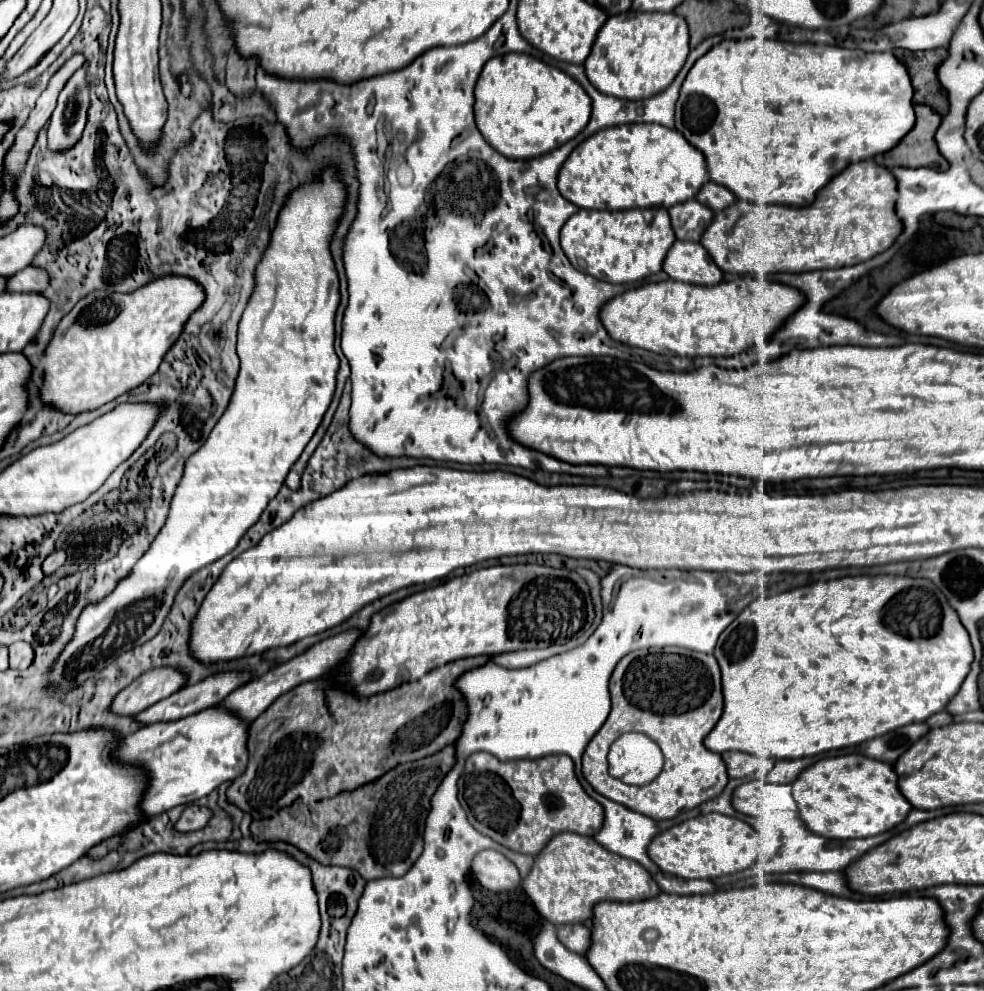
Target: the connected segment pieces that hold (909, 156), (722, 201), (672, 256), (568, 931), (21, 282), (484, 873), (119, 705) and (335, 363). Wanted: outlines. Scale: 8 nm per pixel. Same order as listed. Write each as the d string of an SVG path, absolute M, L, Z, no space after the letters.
M915 106L917 122L913 130L889 152L883 154L883 164L887 168L933 168L933 170L947 170L949 162L941 156L935 144L935 132L941 124L941 116L929 106Z
M707 182L701 192L697 194L697 200L705 206L709 206L713 212L719 212L723 208L729 208L731 202L735 202L735 196L731 194L731 190L727 190L725 186Z
M675 242L665 256L663 270L679 282L719 284L723 272L699 242Z
M583 924L557 926L557 936L571 952L577 952L577 954L585 954L587 948L591 946L591 930Z
M27 266L9 278L7 290L9 292L43 292L47 284L49 284L49 276L47 272L43 272L43 268Z
M483 850L473 858L471 866L479 884L491 892L511 892L521 886L519 870L497 850Z
M153 668L141 674L131 686L123 688L113 700L113 712L135 716L159 700L179 692L187 684L187 676L183 672L175 672L175 668Z
M339 166L327 168L319 182L307 182L299 188L299 192L291 192L291 196L287 196L287 204L283 206L283 212L279 212L279 222L271 232L271 246L267 246L267 252L263 252L263 260L259 260L259 268L255 270L255 294L251 294L239 322L237 354L241 360L241 374L237 378L231 404L207 442L189 458L185 476L173 496L167 522L145 556L135 564L131 576L121 580L113 594L105 600L91 604L81 612L73 640L65 646L51 672L53 686L71 690L71 686L77 684L65 682L83 682L109 664L115 658L115 652L129 650L135 642L143 644L151 640L159 632L185 578L191 572L223 558L237 546L239 538L259 520L269 500L279 492L289 468L297 462L303 448L315 434L333 400L335 376L339 370L339 358L333 342L335 314L341 294L329 246L339 218L345 212L345 204L347 186L343 184Z

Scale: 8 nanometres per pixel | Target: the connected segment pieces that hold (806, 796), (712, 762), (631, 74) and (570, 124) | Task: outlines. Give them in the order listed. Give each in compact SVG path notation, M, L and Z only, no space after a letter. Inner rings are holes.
M847 754L837 758L825 758L813 764L811 768L803 770L799 778L793 782L793 798L799 804L799 816L807 824L807 828L823 838L839 838L839 840L851 840L851 838L869 838L877 836L881 832L887 832L901 824L913 806L909 800L899 792L897 776L891 764L881 760L871 760L861 754Z
M677 646L635 650L619 660L609 688L613 700L611 714L583 754L583 776L601 796L653 820L669 820L723 792L729 782L727 766L721 754L703 746L705 736L723 714L721 674L713 654ZM625 732L643 732L663 750L663 772L649 786L629 786L607 772L609 746Z
M623 12L611 16L597 40L591 54L585 60L585 72L589 82L599 90L615 98L641 100L659 94L667 88L689 56L689 30L683 16L673 12Z
M529 56L491 58L475 86L475 122L483 138L503 156L535 158L573 140L591 118L591 98L565 72Z

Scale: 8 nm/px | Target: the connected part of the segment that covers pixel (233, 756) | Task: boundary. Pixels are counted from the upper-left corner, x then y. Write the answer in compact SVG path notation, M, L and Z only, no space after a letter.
M211 706L197 714L147 724L131 736L125 736L113 756L127 764L143 766L149 772L149 788L141 802L147 816L161 814L173 806L189 804L213 792L225 780L231 782L247 768L247 728L239 716L231 716L227 708Z

